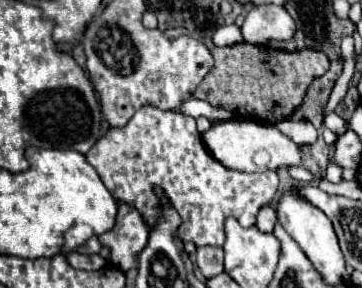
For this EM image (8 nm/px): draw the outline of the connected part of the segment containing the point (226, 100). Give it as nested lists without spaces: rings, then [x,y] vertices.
[[[201,39],[211,55],[213,67],[209,75],[193,91],[195,99],[203,99],[213,107],[223,107],[235,115],[235,119],[255,119],[261,123],[277,123],[293,115],[293,111],[303,103],[309,83],[321,77],[329,69],[329,59],[321,51],[301,49],[301,51],[279,51],[273,47],[259,47],[251,43],[237,43],[231,47],[217,47],[211,39]]]

